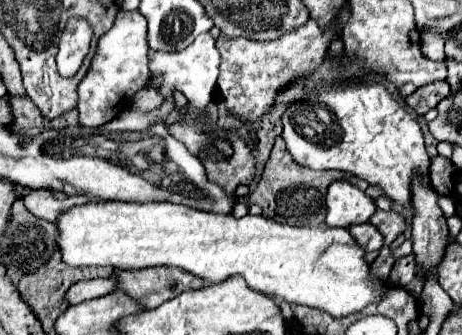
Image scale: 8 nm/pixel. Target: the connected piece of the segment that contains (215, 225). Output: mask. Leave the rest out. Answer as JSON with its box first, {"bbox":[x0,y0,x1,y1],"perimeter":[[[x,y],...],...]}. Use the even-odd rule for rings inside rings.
{"bbox":[57,202,391,318],"perimeter":[[[169,202],[83,204],[67,210],[67,214],[61,214],[57,228],[57,246],[61,248],[63,260],[69,266],[113,266],[119,270],[173,266],[211,284],[223,282],[233,274],[241,274],[251,290],[263,292],[271,298],[281,298],[289,304],[317,308],[335,318],[343,318],[361,312],[371,304],[379,304],[385,298],[387,288],[391,288],[389,280],[371,272],[371,264],[365,260],[367,252],[357,244],[347,228],[295,228],[265,216],[247,214],[243,218],[235,218],[231,214],[203,212]]]}

